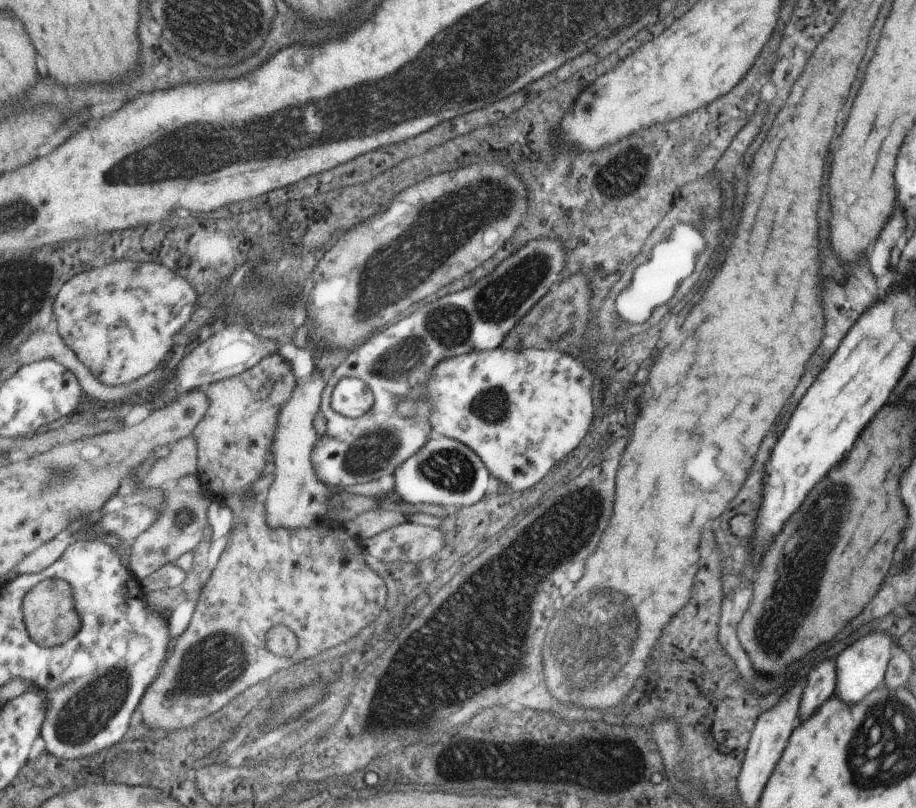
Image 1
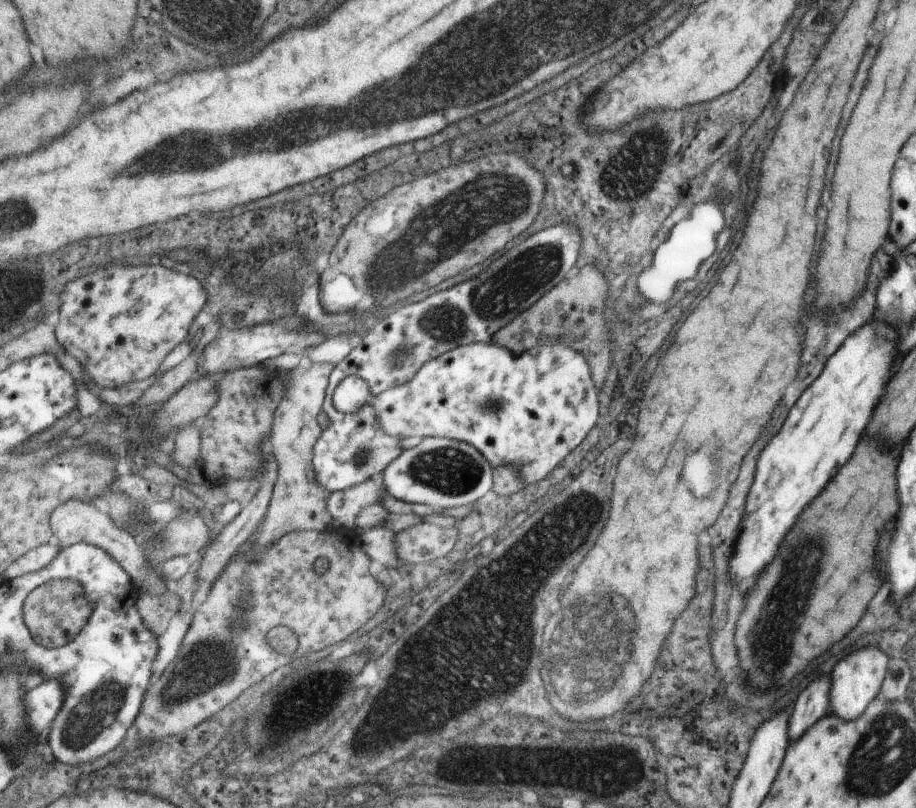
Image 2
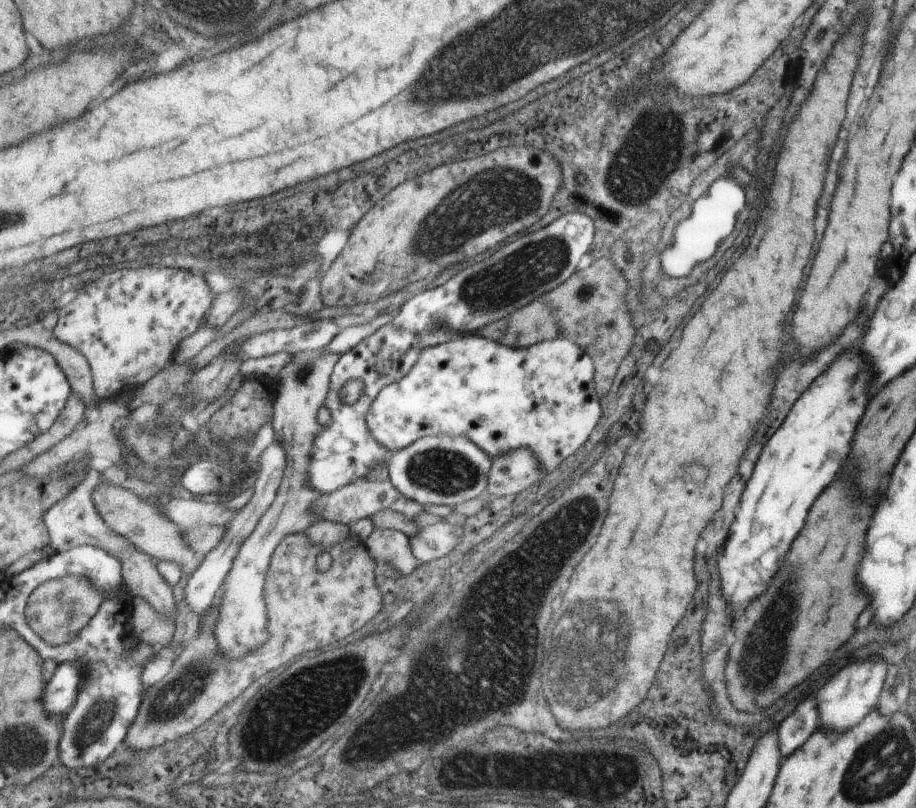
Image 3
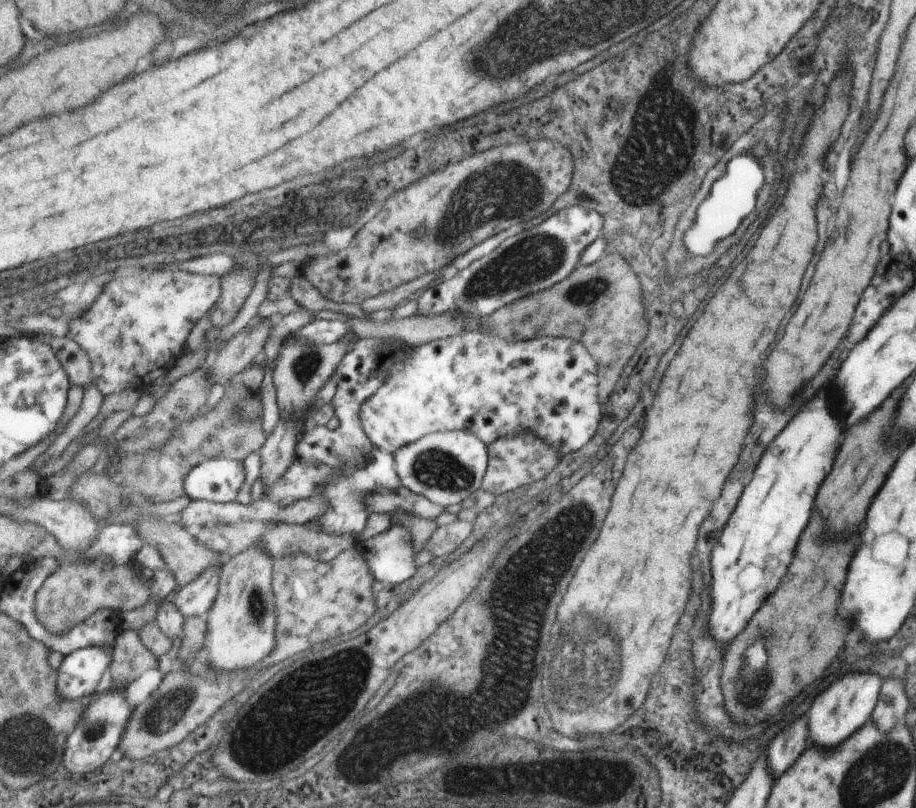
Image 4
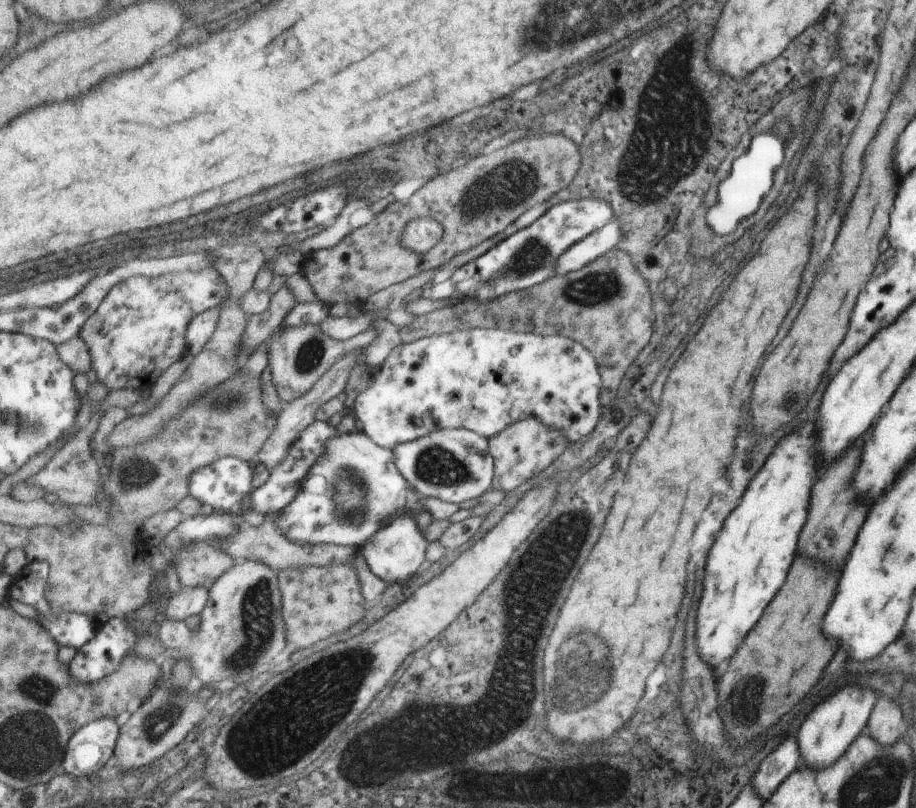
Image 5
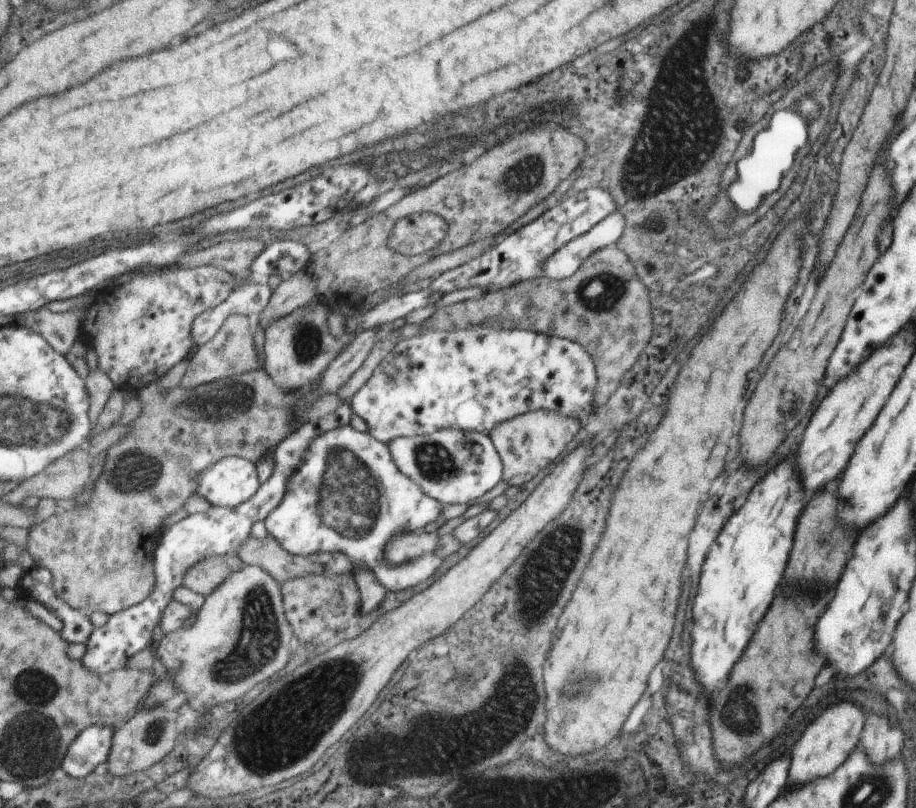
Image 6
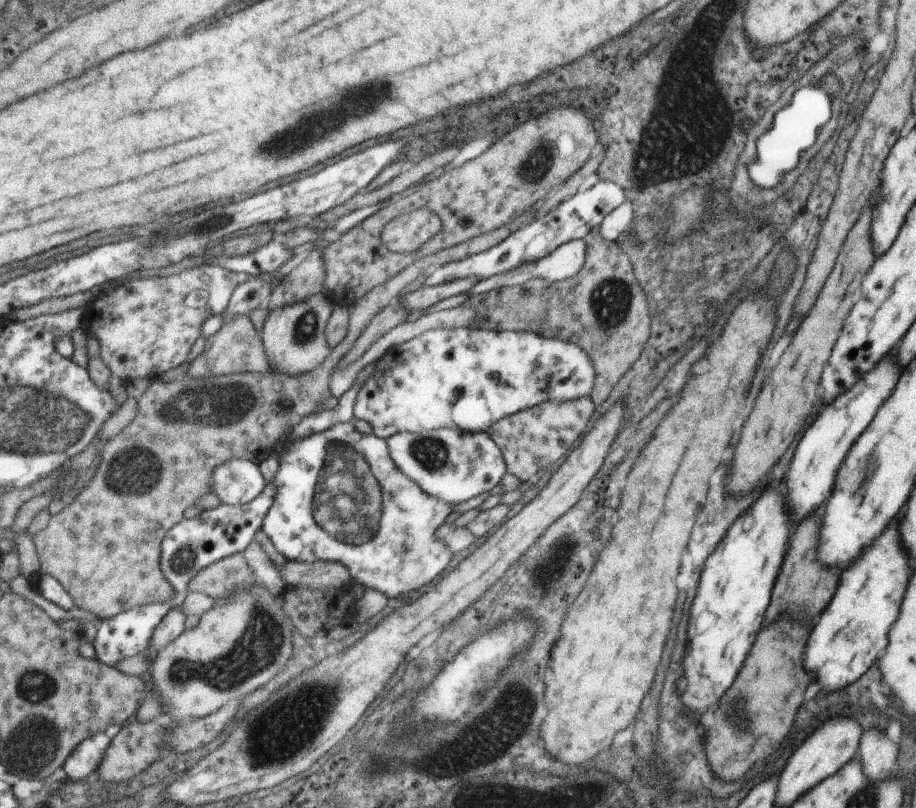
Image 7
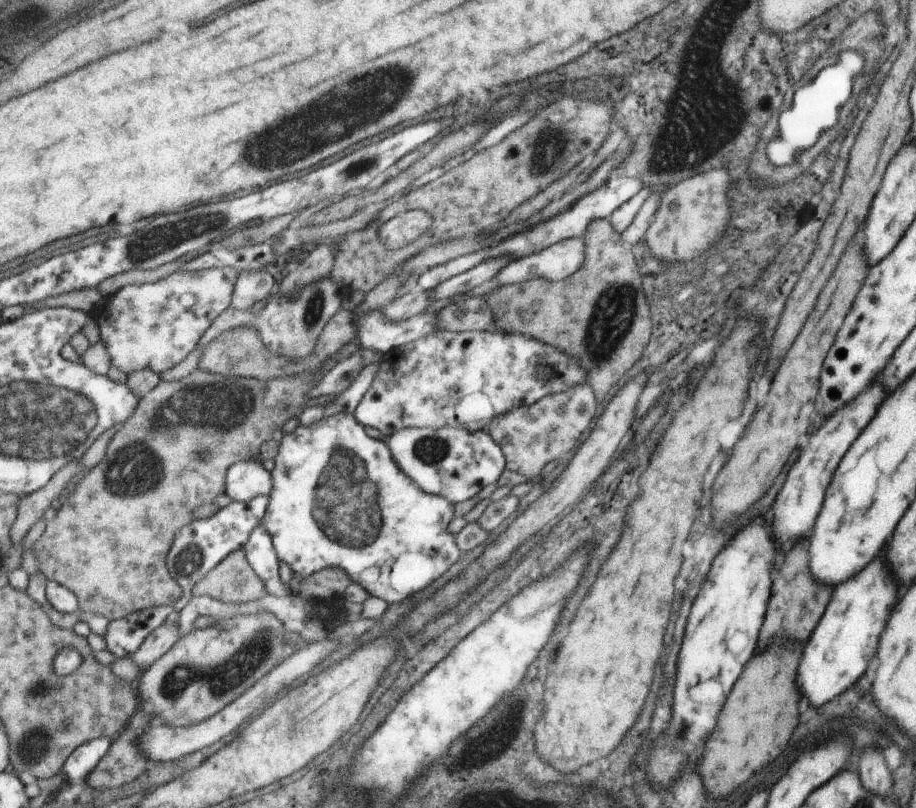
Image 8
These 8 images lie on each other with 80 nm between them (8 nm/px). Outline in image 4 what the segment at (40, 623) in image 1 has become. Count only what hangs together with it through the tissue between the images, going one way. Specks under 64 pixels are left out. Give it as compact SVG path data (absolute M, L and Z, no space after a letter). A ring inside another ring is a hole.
M48 530L44 540L27 552L26 561L55 557L60 562L57 572L39 588L34 606L39 622L51 634L62 635L72 631L102 608L128 611L145 606L149 600L147 581L136 574L132 564L115 567L108 557L87 561L84 558L87 549L68 551L64 548L61 536L51 535Z

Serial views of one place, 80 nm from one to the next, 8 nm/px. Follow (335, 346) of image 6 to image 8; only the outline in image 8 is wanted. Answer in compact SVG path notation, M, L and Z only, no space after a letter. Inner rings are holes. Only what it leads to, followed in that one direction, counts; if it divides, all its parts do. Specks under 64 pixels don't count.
M331 278L304 286L301 296L296 299L283 297L276 290L270 302L259 312L229 307L223 315L216 318L216 322L201 337L201 342L206 344L211 342L211 340L215 340L222 332L243 325L251 325L259 331L265 346L277 353L279 357L283 356L292 361L303 361L314 354L316 346L324 334L324 328L328 326L328 322L334 320L342 313L342 298L342 288Z

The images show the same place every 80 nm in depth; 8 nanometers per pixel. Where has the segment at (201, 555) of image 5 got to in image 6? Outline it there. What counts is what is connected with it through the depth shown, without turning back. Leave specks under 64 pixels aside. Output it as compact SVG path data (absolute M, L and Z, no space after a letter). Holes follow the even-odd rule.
M209 555L186 572L182 584L196 593L207 596L224 583L229 575L245 566L237 555Z

